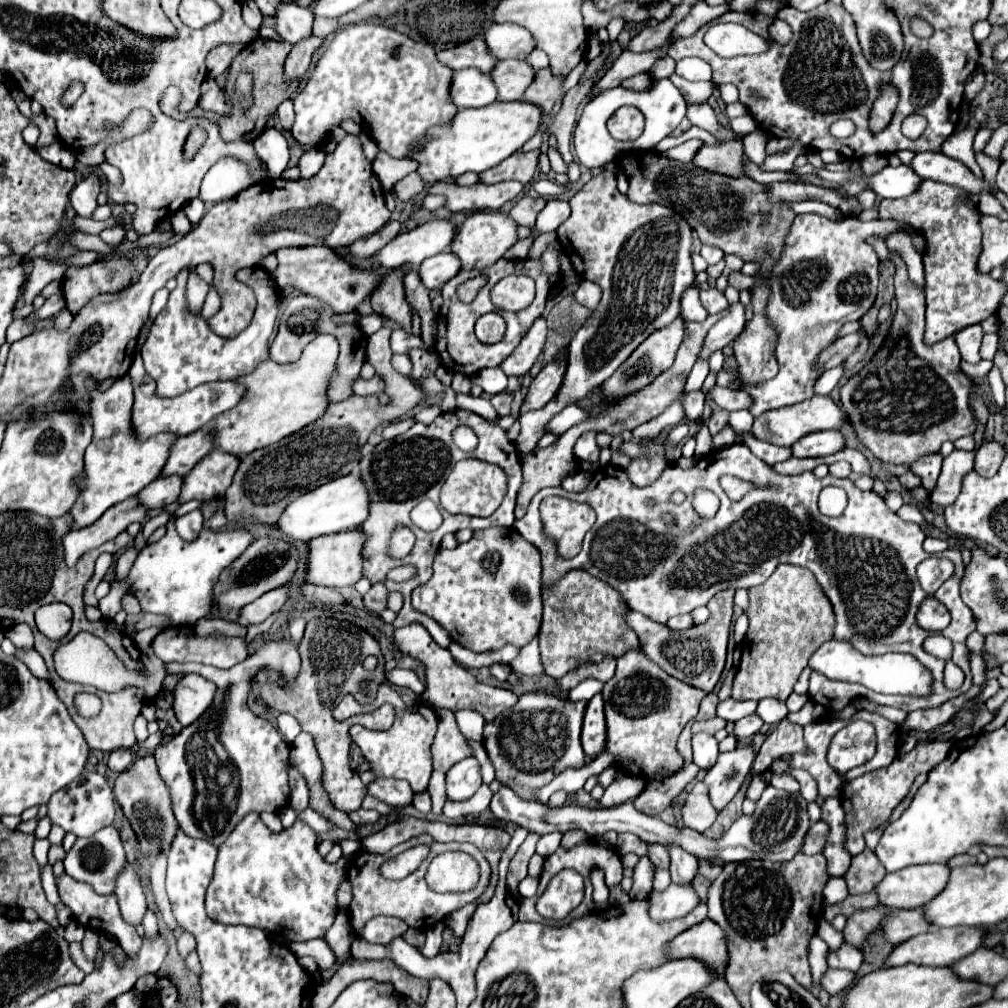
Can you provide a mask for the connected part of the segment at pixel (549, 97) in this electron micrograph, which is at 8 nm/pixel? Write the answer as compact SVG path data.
M551 68L539 70L535 74L531 86L525 90L523 100L539 106L539 110L543 110L543 116L545 116L551 112L551 106L555 104L555 100L559 100L563 96L561 84L563 84L563 78L555 78L551 74Z

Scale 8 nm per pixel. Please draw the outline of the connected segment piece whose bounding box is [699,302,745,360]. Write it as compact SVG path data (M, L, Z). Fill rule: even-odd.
M731 304L729 306L729 314L725 318L721 318L709 332L707 338L703 342L703 348L699 352L699 360L709 360L709 356L717 350L721 350L723 346L731 344L745 326L745 308L743 304Z

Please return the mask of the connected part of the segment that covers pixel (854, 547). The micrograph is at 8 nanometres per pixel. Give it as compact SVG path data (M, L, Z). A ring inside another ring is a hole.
M733 444L707 454L689 470L669 464L661 476L645 488L635 486L621 468L613 464L601 466L595 470L583 492L567 492L561 486L539 490L531 500L527 514L521 520L515 520L513 526L525 540L539 548L543 558L543 584L553 582L573 568L587 570L615 588L631 610L641 612L659 624L665 624L671 616L689 614L693 608L705 606L721 590L749 590L763 584L781 562L809 568L833 604L837 616L837 640L849 640L865 656L887 652L913 654L935 676L933 694L929 698L909 698L877 694L851 682L823 680L823 674L813 672L809 680L809 698L829 710L845 708L855 698L869 698L879 704L907 708L907 712L937 708L949 698L967 692L973 684L965 638L975 630L975 622L971 610L963 606L959 596L959 580L965 570L961 552L957 548L947 548L945 552L935 554L939 558L949 558L955 564L955 576L945 580L933 594L933 598L947 606L951 614L951 624L939 634L953 642L953 662L965 672L963 686L949 690L943 684L945 660L939 660L921 648L923 640L933 632L923 630L915 618L921 602L927 598L927 592L919 586L915 568L919 562L933 556L923 550L925 534L919 524L905 522L891 512L881 496L859 490L851 480L839 480L833 476L815 478L813 472L803 472L799 476L775 474L775 470L753 456L745 444ZM723 474L753 480L759 488L749 492L741 502L731 502L719 486L719 478ZM829 484L845 488L849 496L849 506L839 518L827 518L817 508L817 496ZM701 486L713 490L721 500L721 508L713 520L701 520L691 508L693 492ZM675 490L685 492L685 500L681 504L671 502L671 494ZM543 496L561 496L575 502L585 502L597 514L597 522L591 532L585 534L581 552L571 560L559 558L555 541L543 538L543 524L539 516ZM649 500L653 500L653 506L649 506ZM663 512L675 514L679 524L673 528L665 526L661 522ZM813 562L815 566L811 566ZM901 642L903 646L899 646Z

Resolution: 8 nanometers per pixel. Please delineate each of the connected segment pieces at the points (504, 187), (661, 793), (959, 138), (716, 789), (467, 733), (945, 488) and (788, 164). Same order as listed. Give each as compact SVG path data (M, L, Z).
M451 180L435 182L429 186L431 194L445 194L447 208L453 212L461 210L499 210L505 202L515 200L523 190L521 182L497 182L497 184L475 184L459 186Z
M693 762L687 764L677 774L665 778L665 780L651 780L647 782L645 790L635 798L633 806L649 816L659 816L663 810L667 810L673 800L687 788L687 784L699 774L699 766Z
M969 126L964 130L955 130L951 134L951 138L947 138L947 142L943 144L943 154L947 154L949 158L957 158L961 160L975 176L983 178L981 168L975 164L975 152L973 152L973 138L978 130Z
M737 746L731 752L719 754L715 766L705 774L705 784L709 788L711 802L717 810L723 810L731 802L731 798L739 792L745 776L751 770L755 760L753 746Z
M467 708L467 710L455 712L455 718L457 718L459 730L463 732L465 738L481 740L481 736L483 736L483 724L485 724L485 718L483 718L481 712Z
M951 452L943 460L943 470L931 494L933 504L941 504L943 496L959 496L961 478L973 470L973 452Z
M795 142L795 146L789 152L767 156L767 160L761 166L761 170L783 170L783 172L789 172L789 170L793 170L793 162L795 162L795 158L799 154L805 154L805 146L801 142Z

